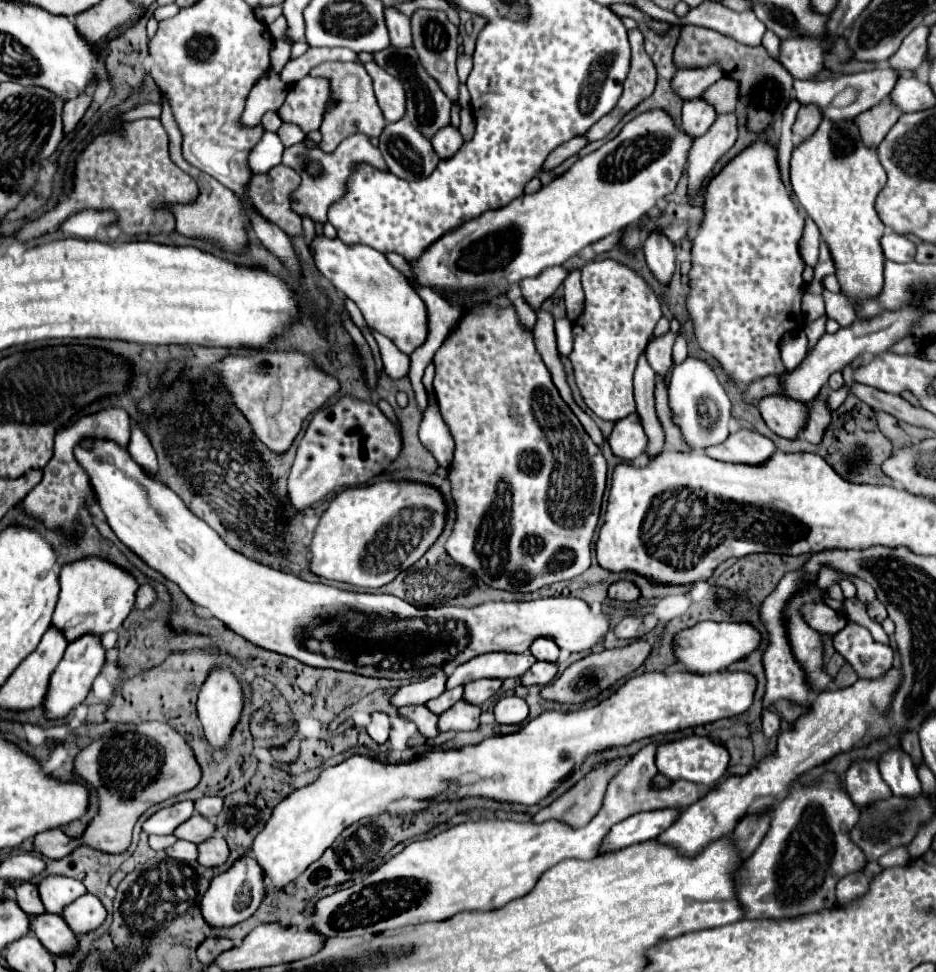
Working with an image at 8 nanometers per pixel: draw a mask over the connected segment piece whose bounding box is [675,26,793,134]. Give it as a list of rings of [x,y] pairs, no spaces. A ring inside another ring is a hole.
[[[681,26],[681,38],[675,48],[675,64],[679,68],[691,66],[707,66],[711,62],[719,62],[725,76],[737,80],[739,86],[739,106],[747,112],[747,126],[753,134],[761,134],[767,130],[771,122],[775,122],[783,108],[787,106],[793,92],[791,74],[771,56],[763,46],[745,46],[727,38],[715,30],[701,26]]]

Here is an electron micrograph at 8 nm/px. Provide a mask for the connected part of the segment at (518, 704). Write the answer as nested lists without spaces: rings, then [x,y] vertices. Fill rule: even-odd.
[[[517,696],[501,698],[495,706],[495,718],[499,724],[521,724],[529,714],[527,702]]]

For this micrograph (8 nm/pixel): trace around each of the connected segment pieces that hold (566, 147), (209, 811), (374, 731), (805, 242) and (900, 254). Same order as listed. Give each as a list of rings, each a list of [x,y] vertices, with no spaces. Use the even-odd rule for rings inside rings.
[[[581,136],[569,140],[569,142],[565,142],[565,144],[561,144],[559,148],[555,148],[555,150],[547,156],[547,160],[545,160],[545,164],[543,164],[543,170],[551,170],[551,168],[559,166],[563,160],[567,160],[567,158],[573,156],[573,154],[577,154],[585,144],[587,144],[587,140],[583,140]]]
[[[205,796],[205,798],[199,798],[193,802],[195,804],[195,812],[205,816],[205,818],[215,818],[221,808],[223,808],[223,798],[217,798],[217,796]]]
[[[383,712],[371,714],[371,722],[367,726],[367,734],[377,744],[383,744],[389,738],[389,730],[391,730],[391,724],[389,724],[389,716],[387,714],[383,714]]]
[[[807,216],[807,226],[805,226],[803,240],[801,240],[801,256],[811,268],[815,266],[815,260],[819,258],[819,230],[809,216]]]
[[[887,232],[881,238],[881,250],[885,258],[893,262],[911,262],[915,258],[915,244],[895,232]]]

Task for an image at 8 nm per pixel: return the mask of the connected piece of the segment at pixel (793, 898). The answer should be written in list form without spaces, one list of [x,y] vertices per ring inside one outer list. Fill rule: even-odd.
[[[857,760],[847,770],[845,788],[847,792],[841,788],[839,776],[825,774],[819,786],[809,788],[795,784],[789,794],[779,800],[763,842],[745,862],[739,872],[739,884],[735,886],[739,904],[747,908],[745,920],[795,918],[837,906],[835,884],[847,874],[861,872],[865,864],[863,850],[851,844],[851,828],[859,822],[863,808],[891,796],[877,764],[865,760]],[[847,794],[851,794],[851,798]]]

